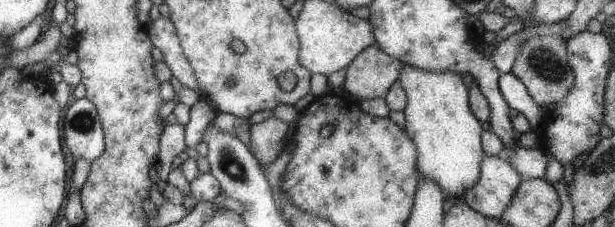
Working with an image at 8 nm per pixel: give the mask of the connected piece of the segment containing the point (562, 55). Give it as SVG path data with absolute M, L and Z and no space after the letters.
M533 35L520 47L518 57L514 59L511 73L522 81L526 91L536 105L557 104L568 95L568 89L575 82L571 65L567 62L566 42L556 35Z

